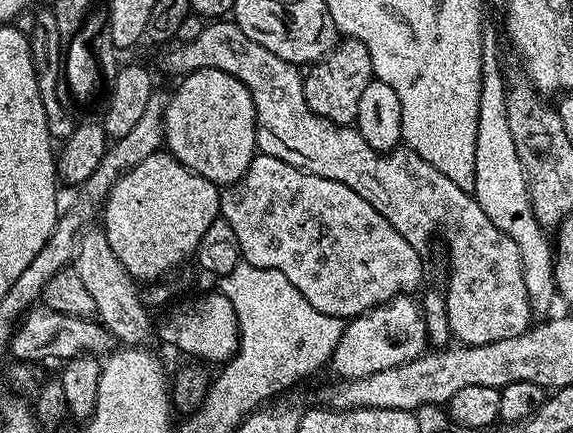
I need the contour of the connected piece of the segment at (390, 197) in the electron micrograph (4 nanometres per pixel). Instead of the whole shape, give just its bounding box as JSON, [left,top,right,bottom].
[166,21,532,347]

